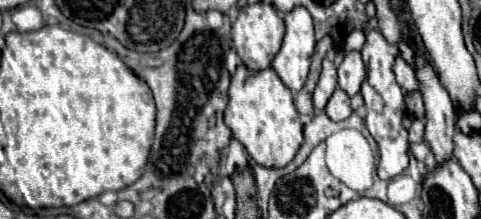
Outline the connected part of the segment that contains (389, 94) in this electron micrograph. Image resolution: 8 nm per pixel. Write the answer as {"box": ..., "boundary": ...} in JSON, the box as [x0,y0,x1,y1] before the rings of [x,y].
{"box":[361,28,409,180],"boundary":[[[379,28],[371,30],[367,34],[367,42],[361,50],[363,62],[367,68],[367,78],[361,86],[361,94],[365,98],[367,106],[367,128],[375,142],[379,144],[379,178],[381,180],[391,180],[399,176],[407,166],[409,166],[409,140],[407,140],[407,130],[403,128],[403,116],[405,116],[405,100],[403,100],[403,90],[395,80],[393,74],[393,62],[395,62],[395,48],[387,44]]]}

